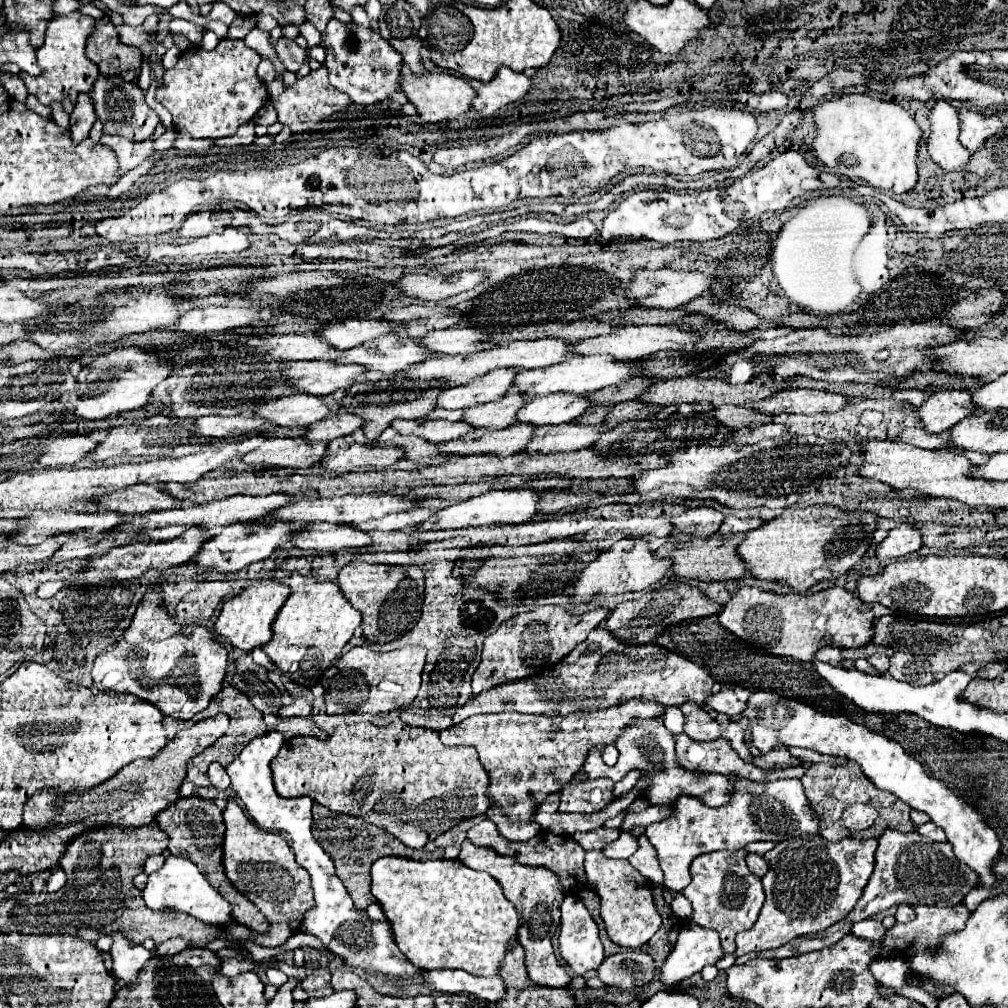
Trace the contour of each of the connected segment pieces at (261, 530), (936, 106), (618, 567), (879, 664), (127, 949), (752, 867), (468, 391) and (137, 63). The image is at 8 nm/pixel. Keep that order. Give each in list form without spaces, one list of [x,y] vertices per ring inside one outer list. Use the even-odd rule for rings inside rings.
[[[251,522],[249,524],[233,524],[233,526],[221,526],[217,530],[209,530],[209,540],[201,546],[201,550],[193,556],[193,564],[197,568],[203,568],[207,572],[221,572],[221,574],[231,574],[231,572],[239,572],[245,566],[265,560],[267,556],[271,556],[271,552],[279,546],[289,548],[289,540],[295,534],[295,524],[291,522],[279,522],[277,526],[255,526],[255,532],[249,532]]]
[[[933,102],[931,104],[931,134],[929,134],[929,154],[935,164],[939,164],[945,172],[963,170],[969,162],[969,150],[959,142],[959,114],[949,102]]]
[[[625,538],[615,542],[607,552],[601,552],[591,564],[581,570],[573,592],[571,592],[571,604],[587,604],[593,602],[595,596],[613,596],[613,594],[625,594],[625,592],[641,592],[649,588],[651,584],[659,582],[663,574],[669,570],[669,560],[655,558],[649,550],[647,540],[643,538]]]
[[[875,654],[875,656],[869,656],[867,662],[879,672],[879,674],[885,674],[887,668],[889,668],[889,658],[883,656],[883,654]]]
[[[121,932],[111,934],[111,938],[115,942],[111,948],[113,976],[121,984],[131,984],[131,982],[135,982],[141,966],[151,958],[151,952],[145,950],[141,944],[137,944],[137,946],[127,944],[127,938]]]
[[[749,854],[747,858],[745,858],[745,862],[747,862],[747,866],[749,866],[749,872],[751,874],[755,874],[757,878],[763,878],[765,876],[765,872],[767,872],[767,862],[763,860],[763,856],[759,856],[759,854]]]
[[[491,370],[485,376],[463,384],[449,388],[441,392],[435,400],[435,408],[443,410],[457,410],[457,408],[469,408],[483,402],[493,402],[505,398],[505,390],[509,390],[509,382],[513,382],[515,372],[513,370]]]
[[[109,16],[97,20],[85,52],[99,66],[103,76],[119,76],[125,82],[139,78],[143,56],[137,48],[119,42],[117,30],[111,24]]]

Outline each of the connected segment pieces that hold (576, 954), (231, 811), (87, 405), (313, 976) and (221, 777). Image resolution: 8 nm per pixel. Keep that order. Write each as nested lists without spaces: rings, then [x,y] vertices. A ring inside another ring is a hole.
[[[567,896],[563,900],[563,904],[561,904],[559,952],[567,960],[567,964],[573,968],[573,972],[579,974],[579,976],[585,974],[587,970],[597,970],[603,964],[603,960],[605,960],[605,952],[603,952],[603,944],[599,940],[597,924],[593,922],[589,910],[585,908],[585,904],[577,896]]]
[[[227,802],[223,818],[227,826],[223,846],[225,872],[229,880],[233,880],[233,886],[241,890],[241,894],[245,894],[269,918],[271,924],[269,934],[253,934],[247,926],[227,926],[225,930],[233,936],[253,938],[261,946],[283,946],[289,936],[301,930],[305,912],[315,906],[309,874],[305,868],[297,866],[295,854],[281,834],[255,826],[235,802]]]
[[[119,348],[109,354],[97,356],[89,366],[81,368],[77,374],[77,384],[71,392],[61,394],[61,404],[67,412],[73,412],[79,418],[85,420],[101,420],[109,418],[113,414],[137,410],[149,402],[149,394],[153,388],[165,380],[173,372],[171,364],[159,362],[159,358],[153,352],[141,350],[141,348]]]
[[[317,968],[313,970],[303,982],[301,988],[309,994],[309,996],[325,996],[331,994],[331,986],[329,986],[329,970],[325,968]]]
[[[213,762],[213,764],[209,766],[207,776],[209,776],[209,780],[211,780],[211,784],[213,784],[215,788],[219,788],[219,790],[229,788],[229,776],[227,776],[227,772],[225,772],[225,768],[223,768],[221,764]]]

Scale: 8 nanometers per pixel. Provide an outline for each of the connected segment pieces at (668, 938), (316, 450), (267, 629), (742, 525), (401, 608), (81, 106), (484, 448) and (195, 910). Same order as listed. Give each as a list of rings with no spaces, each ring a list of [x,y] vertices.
[[[653,886],[651,892],[653,892],[655,908],[657,908],[657,912],[661,912],[661,918],[663,918],[663,924],[661,924],[659,932],[657,932],[657,934],[651,938],[651,942],[649,942],[651,952],[655,952],[657,948],[663,948],[663,946],[673,948],[675,938],[677,938],[677,932],[679,932],[681,928],[685,928],[687,924],[685,924],[685,920],[677,918],[677,916],[671,912],[671,908],[667,906],[665,896],[663,896],[663,886]]]
[[[267,438],[257,450],[245,454],[241,460],[247,466],[283,466],[283,468],[311,468],[325,454],[323,442],[307,442],[305,438]]]
[[[263,580],[263,582],[247,582],[249,586],[235,596],[233,600],[223,604],[221,616],[217,618],[213,632],[215,636],[223,638],[233,648],[239,648],[243,652],[253,652],[259,646],[265,646],[273,638],[273,622],[277,618],[277,612],[285,604],[289,596],[289,586],[285,586],[281,580]]]
[[[727,514],[725,516],[725,522],[717,530],[717,534],[737,534],[737,532],[743,532],[745,534],[745,532],[757,528],[759,524],[761,524],[759,518],[745,518],[745,520],[741,520],[735,514]]]
[[[351,562],[341,568],[337,584],[343,596],[357,608],[363,616],[363,636],[367,642],[393,642],[407,634],[421,616],[423,604],[423,570],[417,566],[385,566],[385,564],[367,564]]]
[[[81,94],[81,98],[77,98],[77,104],[71,112],[71,128],[69,128],[71,140],[75,144],[85,140],[89,136],[89,130],[91,130],[95,120],[97,120],[97,116],[95,116],[93,102],[91,102],[89,94]]]
[[[509,426],[505,430],[495,430],[495,432],[471,430],[457,440],[443,442],[439,446],[439,454],[443,454],[443,456],[491,454],[491,456],[505,458],[509,454],[519,452],[521,446],[525,446],[525,442],[529,442],[533,430],[535,430],[533,426],[531,428],[529,426]]]
[[[167,856],[165,864],[161,870],[153,872],[147,880],[145,890],[143,890],[143,900],[149,910],[175,910],[175,912],[185,912],[205,924],[211,926],[221,926],[225,928],[227,924],[233,924],[231,916],[231,904],[211,888],[211,884],[205,880],[205,876],[199,872],[199,868],[181,856]]]

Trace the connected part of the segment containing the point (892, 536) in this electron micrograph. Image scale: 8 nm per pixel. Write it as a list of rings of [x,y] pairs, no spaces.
[[[901,524],[893,528],[887,538],[877,546],[875,556],[879,562],[891,560],[891,558],[901,558],[907,554],[913,554],[915,550],[921,548],[921,534],[917,528],[911,524]]]

